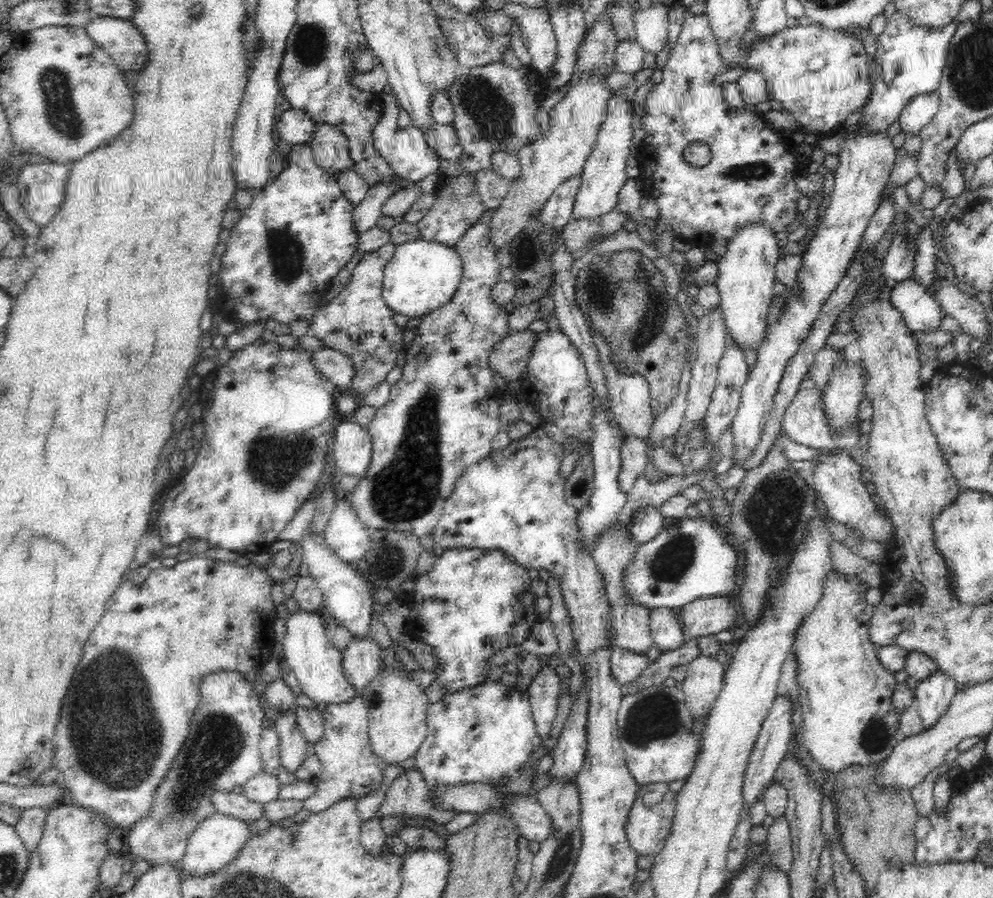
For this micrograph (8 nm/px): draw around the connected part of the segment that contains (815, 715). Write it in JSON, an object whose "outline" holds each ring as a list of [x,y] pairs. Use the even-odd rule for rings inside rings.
{"outline":[[[833,569],[828,570],[821,600],[797,631],[793,645],[798,662],[799,704],[803,721],[798,742],[818,762],[820,769],[831,774],[850,766],[876,764],[890,756],[899,744],[896,736],[900,713],[891,699],[897,681],[895,674],[881,666],[877,657],[878,647],[870,641],[869,631],[875,607],[864,601],[868,587],[855,578],[845,578]]]}

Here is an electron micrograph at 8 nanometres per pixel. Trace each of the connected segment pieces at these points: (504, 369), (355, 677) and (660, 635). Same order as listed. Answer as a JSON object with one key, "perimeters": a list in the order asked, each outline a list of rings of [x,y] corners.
{"perimeters":[[[[524,329],[508,333],[500,342],[494,345],[488,364],[492,372],[498,372],[506,382],[522,379],[526,366],[536,344],[537,333]]],[[[353,638],[343,652],[344,677],[357,692],[363,692],[382,668],[382,648],[371,638]]],[[[656,608],[650,612],[649,626],[654,645],[661,651],[675,650],[690,642],[677,615],[670,609]]]]}

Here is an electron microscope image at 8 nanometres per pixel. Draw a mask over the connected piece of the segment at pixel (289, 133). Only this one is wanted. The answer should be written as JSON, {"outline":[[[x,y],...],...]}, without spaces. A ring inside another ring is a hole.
{"outline":[[[288,109],[278,120],[278,136],[289,145],[309,144],[315,134],[316,122],[302,109]]]}

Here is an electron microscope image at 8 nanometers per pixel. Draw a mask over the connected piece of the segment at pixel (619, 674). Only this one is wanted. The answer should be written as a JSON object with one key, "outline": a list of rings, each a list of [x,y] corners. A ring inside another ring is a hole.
{"outline":[[[617,646],[613,648],[610,658],[613,678],[620,686],[634,682],[649,666],[646,655],[636,654]]]}

